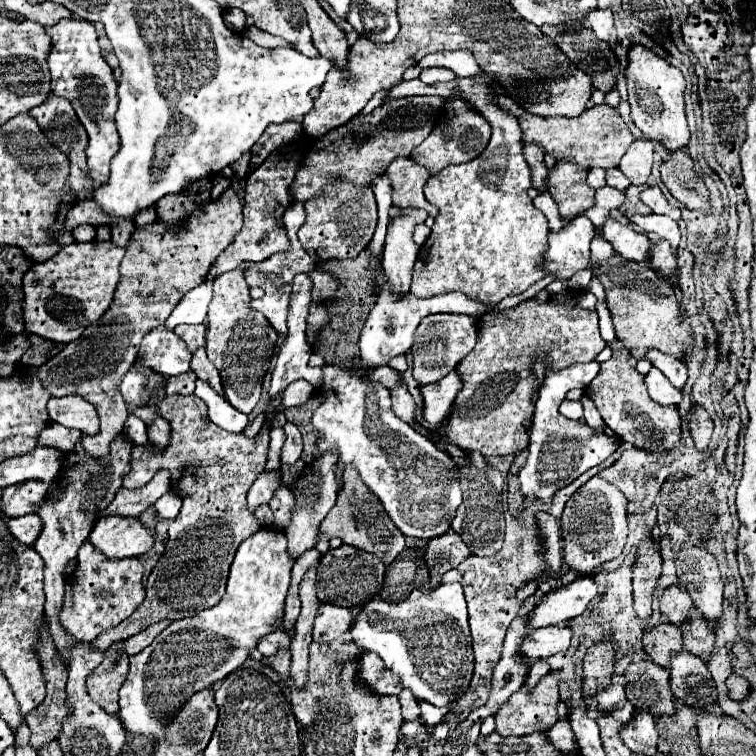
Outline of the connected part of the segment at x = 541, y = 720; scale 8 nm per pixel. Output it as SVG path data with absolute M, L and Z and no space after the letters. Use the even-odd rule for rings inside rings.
M551 671L549 675L545 675L537 687L533 691L527 691L527 685L523 685L517 693L513 693L509 697L509 701L505 701L501 705L501 709L495 713L497 719L497 733L503 737L509 735L529 735L535 731L549 731L555 721L557 721L557 705L559 705L559 681L561 681L561 671Z

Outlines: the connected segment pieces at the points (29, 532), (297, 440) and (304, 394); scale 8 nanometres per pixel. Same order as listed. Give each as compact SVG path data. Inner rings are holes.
M29 513L17 519L9 519L9 529L17 541L33 545L33 541L37 541L37 533L41 533L41 517L37 517L37 513Z
M285 423L283 429L285 429L285 435L287 435L287 441L285 441L283 449L281 449L281 463L283 463L283 465L293 465L293 463L297 463L299 457L301 457L303 439L301 439L299 429L297 429L293 423Z
M295 381L289 385L289 389L285 389L283 397L281 397L281 409L287 407L299 407L301 403L307 401L307 397L313 393L313 385L307 381Z

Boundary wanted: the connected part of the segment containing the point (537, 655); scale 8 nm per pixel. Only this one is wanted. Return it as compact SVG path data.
M541 627L527 635L519 647L519 653L531 659L545 659L559 651L565 651L571 641L571 629L565 627Z

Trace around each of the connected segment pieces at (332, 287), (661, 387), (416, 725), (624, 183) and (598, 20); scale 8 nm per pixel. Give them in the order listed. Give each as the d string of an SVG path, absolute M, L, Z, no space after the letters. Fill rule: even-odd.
M313 269L309 273L309 277L313 281L313 289L311 289L313 301L321 302L337 291L337 279L331 273L323 273L319 269Z
M655 367L645 375L645 385L647 385L653 401L657 401L661 405L679 405L681 391L675 389L669 383L669 379L661 371L657 371Z
M419 720L404 722L400 732L405 739L411 739L411 741L421 741L425 737L425 729L423 729L423 725L421 725Z
M613 167L613 169L607 171L607 185L615 187L615 189L619 189L619 191L625 191L625 189L631 185L631 181L629 181L617 167Z
M593 9L587 15L587 21L591 25L591 29L597 33L597 37L601 37L607 43L615 43L617 35L615 35L615 27L613 27L613 13L609 9Z

